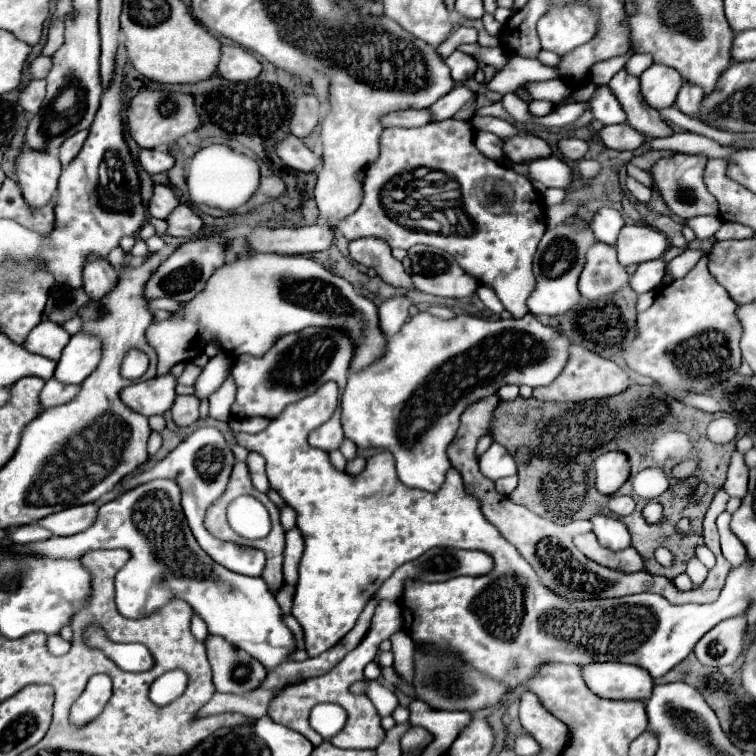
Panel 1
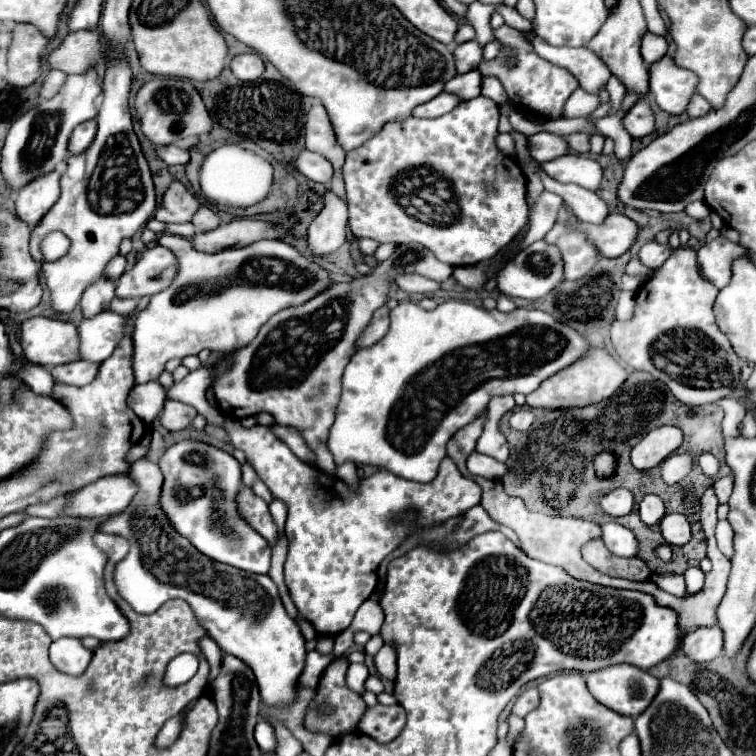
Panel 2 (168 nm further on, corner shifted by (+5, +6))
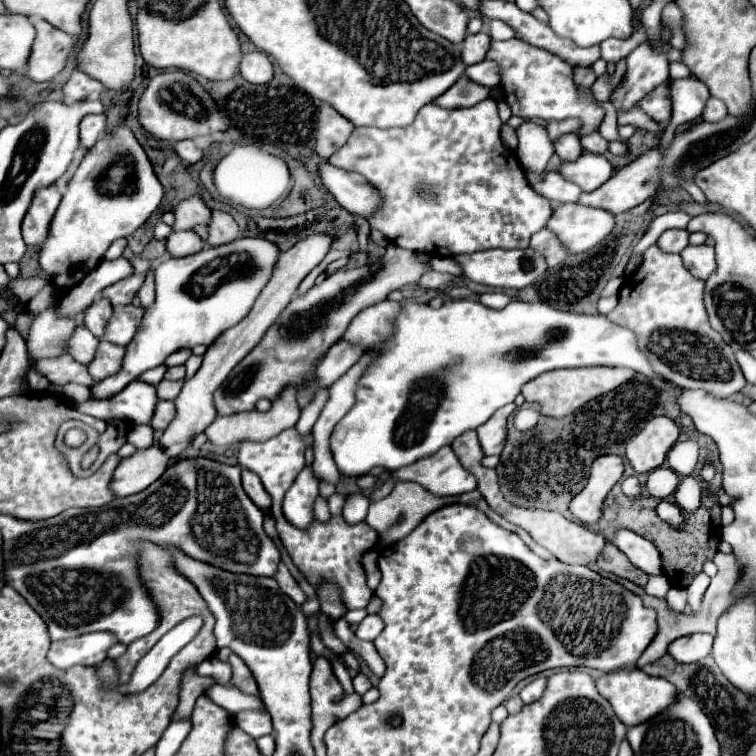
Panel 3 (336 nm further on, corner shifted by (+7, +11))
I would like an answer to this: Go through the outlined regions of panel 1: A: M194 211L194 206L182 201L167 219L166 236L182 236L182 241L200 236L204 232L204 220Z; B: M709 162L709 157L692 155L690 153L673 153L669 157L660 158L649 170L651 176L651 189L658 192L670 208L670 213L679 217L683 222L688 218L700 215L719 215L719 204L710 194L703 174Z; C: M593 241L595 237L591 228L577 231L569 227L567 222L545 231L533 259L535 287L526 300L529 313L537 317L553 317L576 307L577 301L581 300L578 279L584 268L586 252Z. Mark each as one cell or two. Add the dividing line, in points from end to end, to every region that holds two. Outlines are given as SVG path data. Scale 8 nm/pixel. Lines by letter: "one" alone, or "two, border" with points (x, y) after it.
A: one
B: one
C: one

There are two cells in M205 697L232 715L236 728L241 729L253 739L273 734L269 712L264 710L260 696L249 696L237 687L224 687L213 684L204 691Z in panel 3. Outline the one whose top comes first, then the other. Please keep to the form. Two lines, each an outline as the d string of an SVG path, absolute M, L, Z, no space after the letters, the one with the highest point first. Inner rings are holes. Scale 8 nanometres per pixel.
M213 684L204 691L205 697L213 701L219 707L225 708L232 716L239 711L263 709L263 703L260 696L249 696L239 691L237 687L224 687L218 684Z
M264 709L239 711L232 716L234 726L241 729L253 739L259 739L264 735L273 734L272 720L269 712Z

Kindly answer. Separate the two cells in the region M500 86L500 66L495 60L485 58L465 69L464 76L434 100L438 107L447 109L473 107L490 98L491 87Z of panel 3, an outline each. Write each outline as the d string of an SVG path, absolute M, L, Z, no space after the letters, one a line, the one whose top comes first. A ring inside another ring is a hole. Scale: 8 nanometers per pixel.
M485 58L475 65L468 66L464 76L489 88L500 86L500 66L495 60Z
M461 76L458 81L445 91L443 95L434 100L438 107L447 109L473 107L480 101L490 98L491 89L477 84L469 77Z

